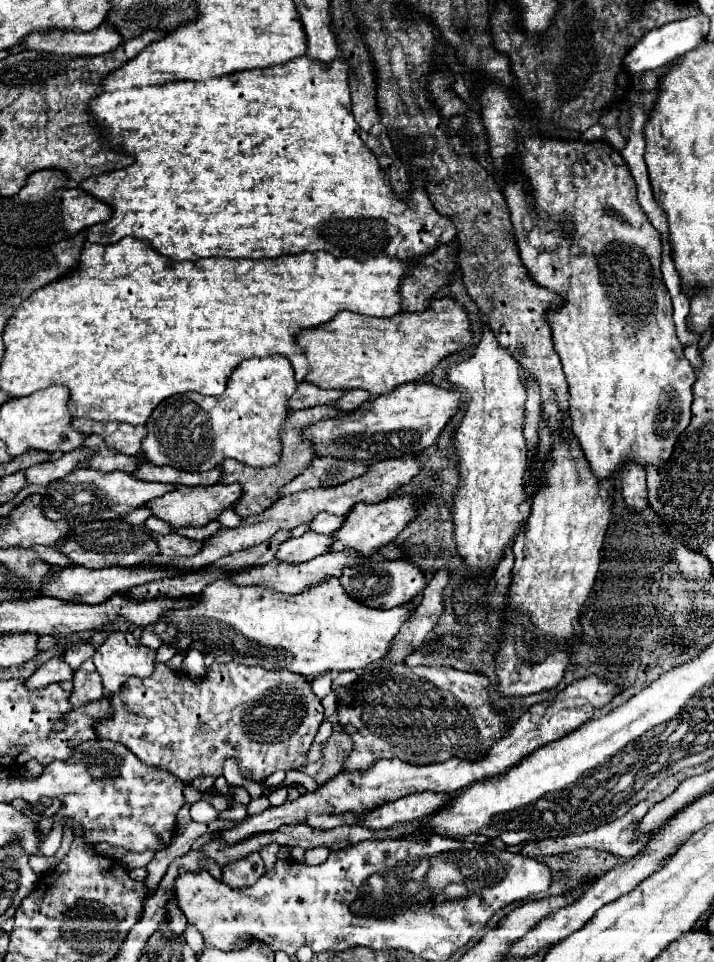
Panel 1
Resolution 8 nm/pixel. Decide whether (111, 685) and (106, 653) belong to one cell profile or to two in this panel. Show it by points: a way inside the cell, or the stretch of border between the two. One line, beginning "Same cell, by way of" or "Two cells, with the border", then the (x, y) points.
Same cell, by way of (111, 669)

